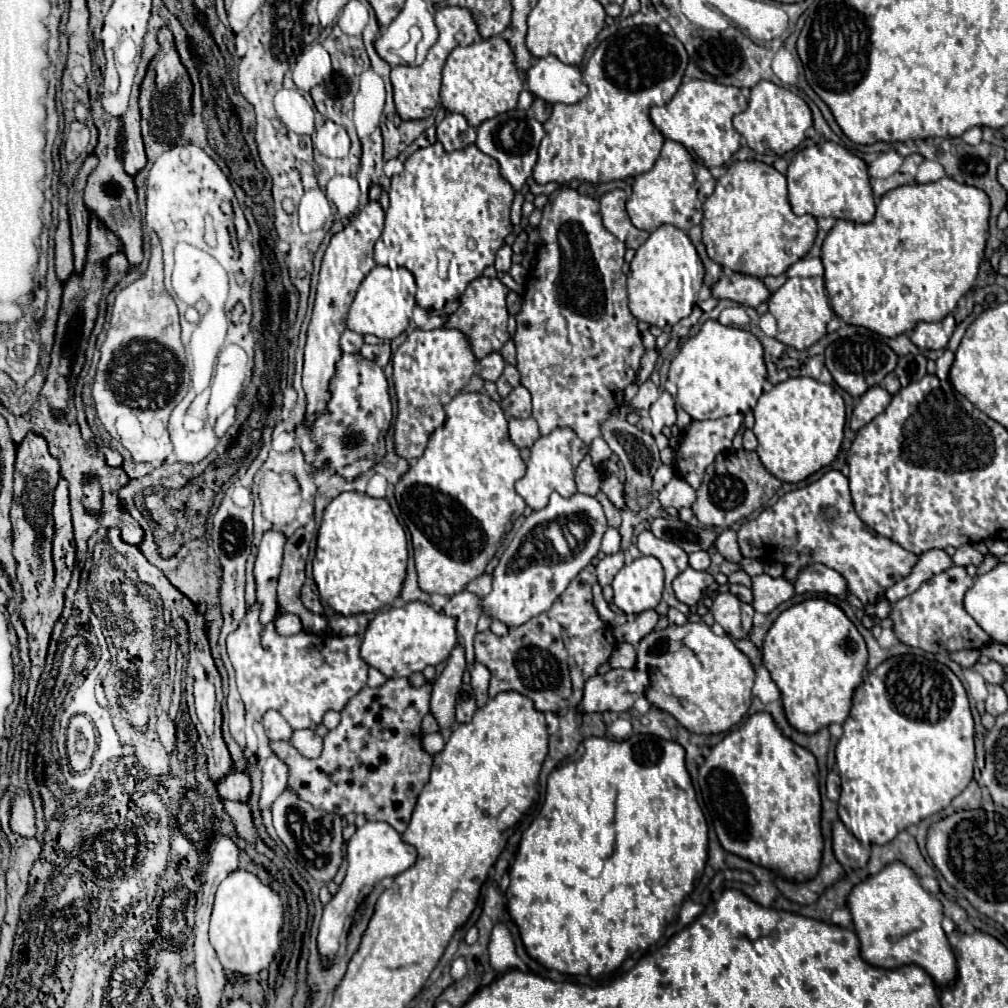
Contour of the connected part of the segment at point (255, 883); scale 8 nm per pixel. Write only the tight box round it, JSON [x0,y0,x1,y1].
[209,870,283,976]

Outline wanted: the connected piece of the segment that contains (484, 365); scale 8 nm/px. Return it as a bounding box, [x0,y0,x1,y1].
[479,352,505,380]

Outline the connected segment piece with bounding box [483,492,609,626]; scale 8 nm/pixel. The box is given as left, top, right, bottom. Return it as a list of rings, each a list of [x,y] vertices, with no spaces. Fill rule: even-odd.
[[[553,492],[549,504],[543,510],[535,510],[531,516],[525,518],[515,538],[503,552],[499,566],[493,570],[493,590],[489,596],[483,598],[483,612],[489,614],[491,618],[499,618],[507,626],[521,626],[529,618],[547,612],[551,604],[569,586],[569,582],[597,556],[597,552],[601,550],[601,538],[607,532],[607,528],[609,528],[607,518],[597,498],[581,492],[575,492],[571,498],[563,498],[557,492]],[[569,514],[587,516],[591,532],[585,538],[585,546],[581,552],[575,552],[571,558],[561,558],[555,552],[549,538],[545,536],[545,532],[555,518],[569,516]]]

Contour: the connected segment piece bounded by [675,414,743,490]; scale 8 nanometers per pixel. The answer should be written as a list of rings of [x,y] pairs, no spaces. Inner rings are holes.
[[[725,416],[725,418],[717,418],[717,420],[701,420],[701,422],[693,422],[689,426],[689,430],[685,430],[681,434],[681,442],[679,442],[679,450],[675,452],[675,468],[677,468],[677,476],[685,478],[695,490],[701,484],[701,478],[705,474],[705,468],[715,460],[715,456],[723,450],[731,448],[731,440],[735,436],[735,432],[739,430],[743,422],[743,416]]]

